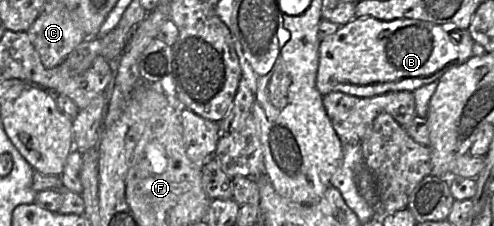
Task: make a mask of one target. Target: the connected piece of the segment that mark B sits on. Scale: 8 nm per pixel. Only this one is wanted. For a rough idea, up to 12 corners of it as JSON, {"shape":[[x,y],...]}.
{"shape":[[355,17],[316,88],[413,92],[472,57],[468,30]]}

